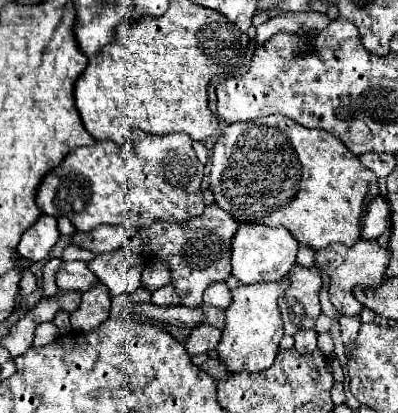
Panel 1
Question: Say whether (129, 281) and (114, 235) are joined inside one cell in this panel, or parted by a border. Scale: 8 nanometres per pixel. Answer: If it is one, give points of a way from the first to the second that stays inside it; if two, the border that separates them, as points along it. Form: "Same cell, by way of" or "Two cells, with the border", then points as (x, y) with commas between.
Two cells, with the border (87, 263), (92, 261), (95, 255), (115, 251), (119, 248), (140, 252), (145, 257), (145, 262), (148, 263)

